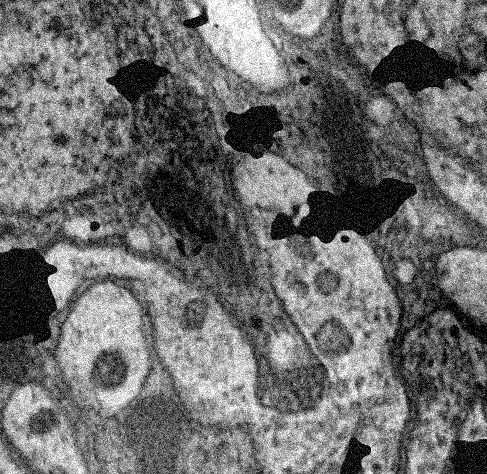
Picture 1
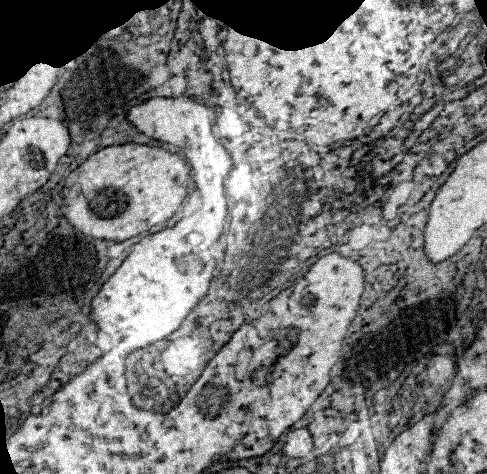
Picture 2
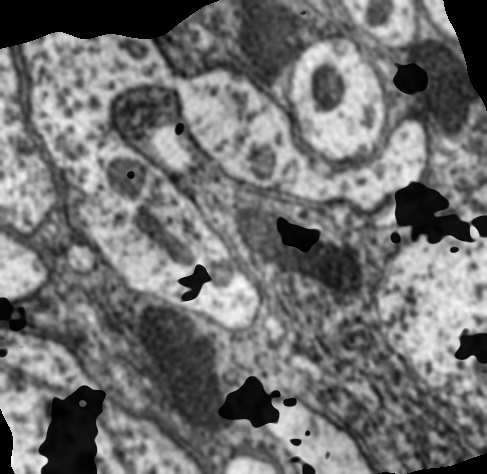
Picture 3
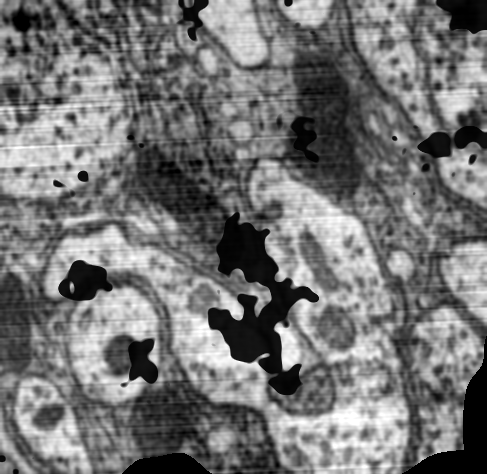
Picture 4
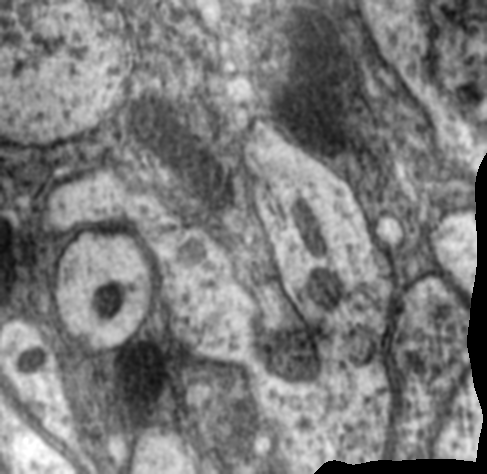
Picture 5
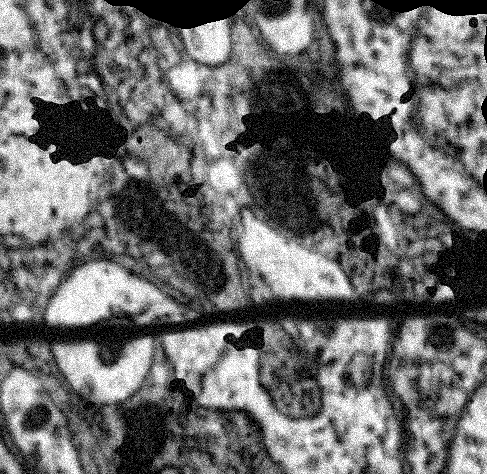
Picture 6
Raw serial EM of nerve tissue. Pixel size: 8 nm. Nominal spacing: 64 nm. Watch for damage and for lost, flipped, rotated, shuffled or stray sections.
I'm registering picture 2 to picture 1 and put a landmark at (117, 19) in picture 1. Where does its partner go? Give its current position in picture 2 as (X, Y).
(436, 89)

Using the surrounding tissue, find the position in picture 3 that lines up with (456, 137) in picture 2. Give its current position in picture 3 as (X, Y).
(374, 431)

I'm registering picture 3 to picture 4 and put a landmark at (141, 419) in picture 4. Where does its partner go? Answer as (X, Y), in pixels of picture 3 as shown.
(287, 38)

